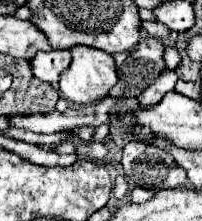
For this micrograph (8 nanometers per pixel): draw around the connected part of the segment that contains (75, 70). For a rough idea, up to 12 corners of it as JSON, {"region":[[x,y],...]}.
{"region":[[73,46],[59,92],[75,104],[107,96],[117,82],[111,54]]}

